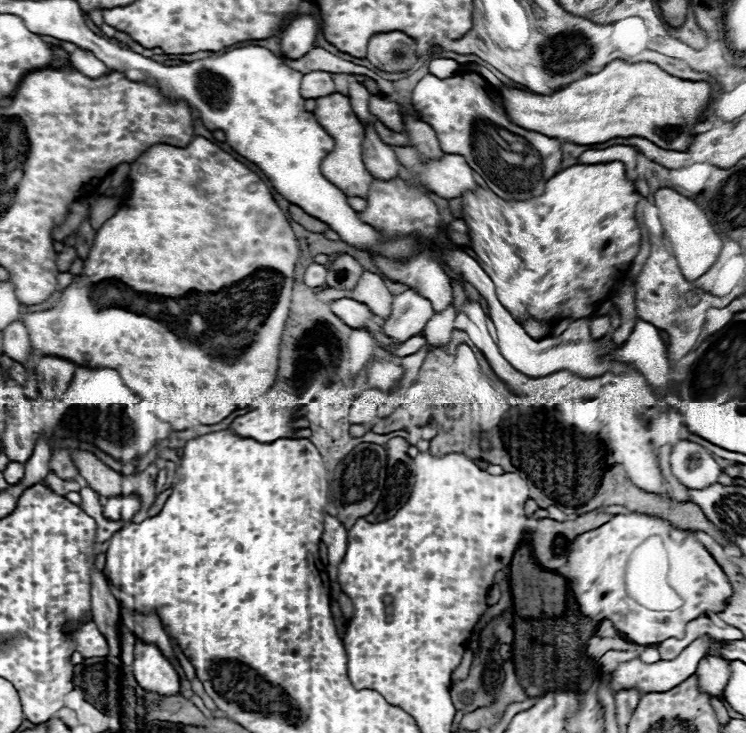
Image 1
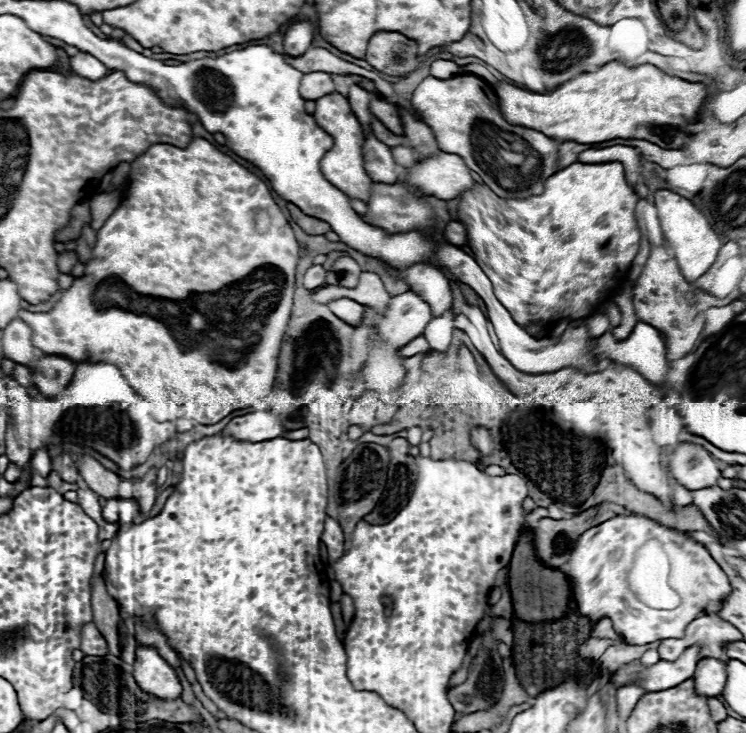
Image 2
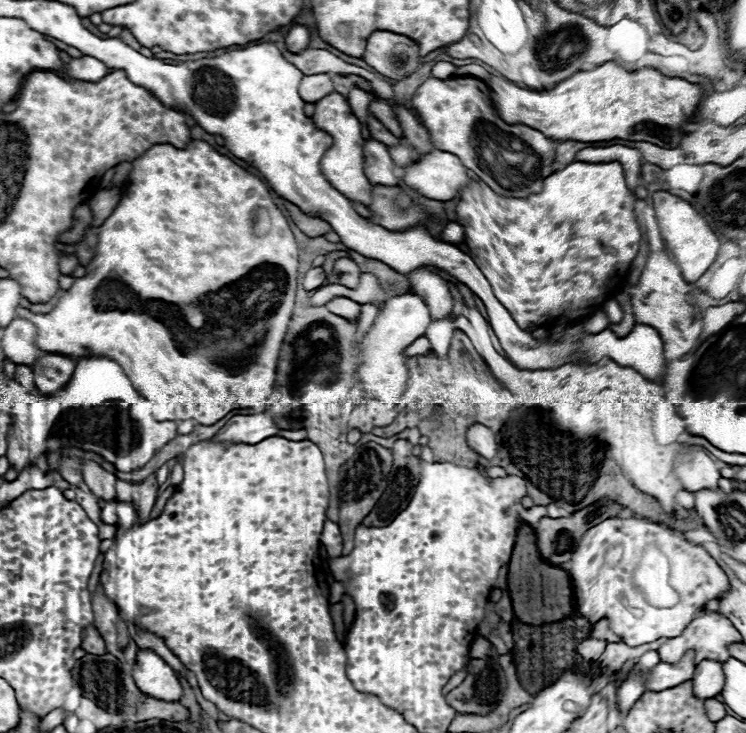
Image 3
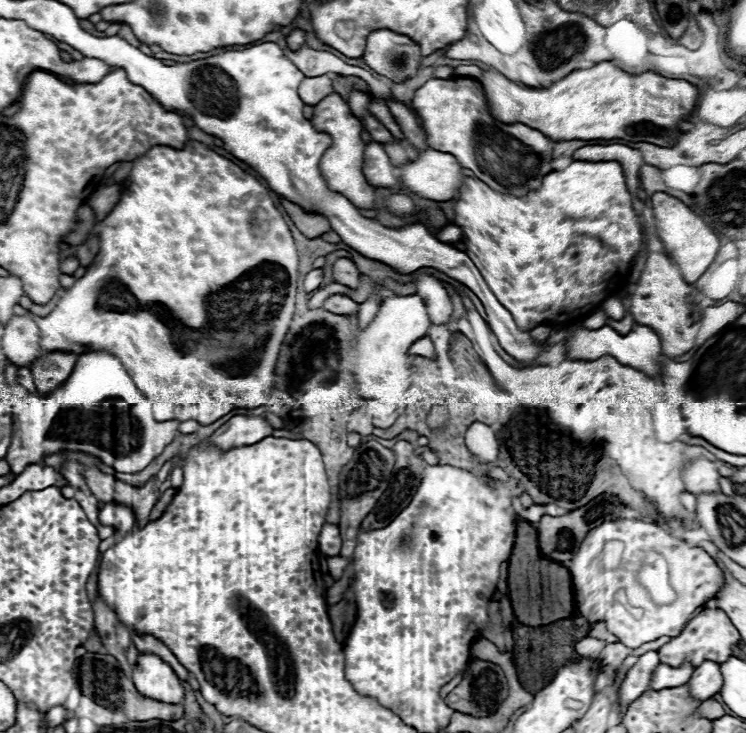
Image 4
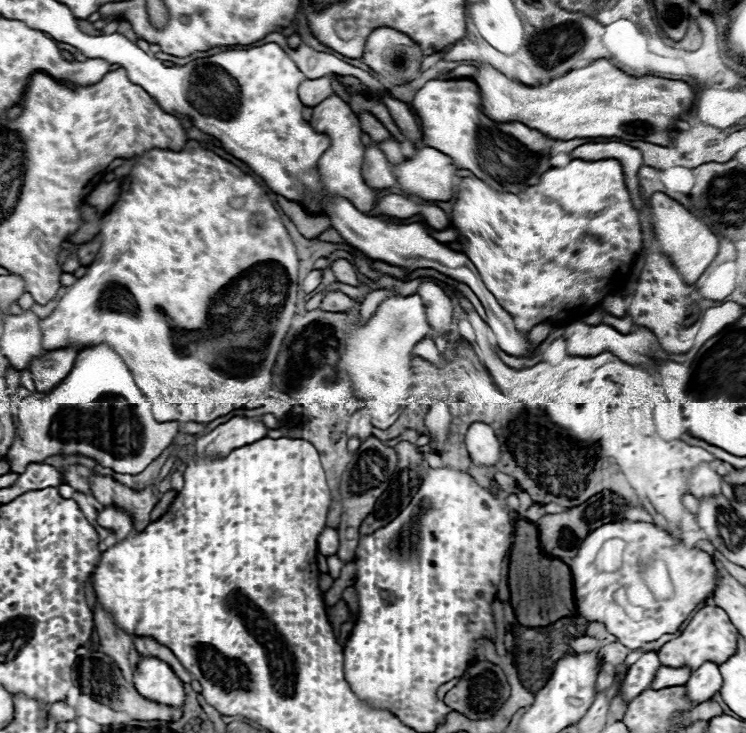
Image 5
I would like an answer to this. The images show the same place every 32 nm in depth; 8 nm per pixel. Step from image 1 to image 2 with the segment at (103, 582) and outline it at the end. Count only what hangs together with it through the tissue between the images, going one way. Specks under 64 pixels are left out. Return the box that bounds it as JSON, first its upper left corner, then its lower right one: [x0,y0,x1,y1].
[92,576,120,656]

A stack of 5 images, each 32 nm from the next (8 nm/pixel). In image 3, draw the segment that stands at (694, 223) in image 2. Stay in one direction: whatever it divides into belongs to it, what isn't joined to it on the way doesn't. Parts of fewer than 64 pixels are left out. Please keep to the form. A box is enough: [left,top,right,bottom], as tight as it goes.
[654,192,720,282]

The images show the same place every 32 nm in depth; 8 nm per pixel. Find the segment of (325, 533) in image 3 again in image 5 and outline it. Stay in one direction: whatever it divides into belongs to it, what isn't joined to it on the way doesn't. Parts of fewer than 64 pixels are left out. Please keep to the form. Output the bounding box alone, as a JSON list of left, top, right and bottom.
[318,526,340,556]

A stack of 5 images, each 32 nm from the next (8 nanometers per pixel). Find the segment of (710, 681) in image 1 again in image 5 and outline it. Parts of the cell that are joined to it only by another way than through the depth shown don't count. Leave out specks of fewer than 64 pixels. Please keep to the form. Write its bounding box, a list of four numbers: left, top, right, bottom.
[686,662,722,704]

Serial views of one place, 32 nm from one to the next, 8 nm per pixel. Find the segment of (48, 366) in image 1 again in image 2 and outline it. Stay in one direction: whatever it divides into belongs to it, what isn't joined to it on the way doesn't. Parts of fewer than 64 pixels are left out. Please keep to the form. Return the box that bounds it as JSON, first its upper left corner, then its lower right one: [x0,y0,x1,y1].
[34,356,76,400]

